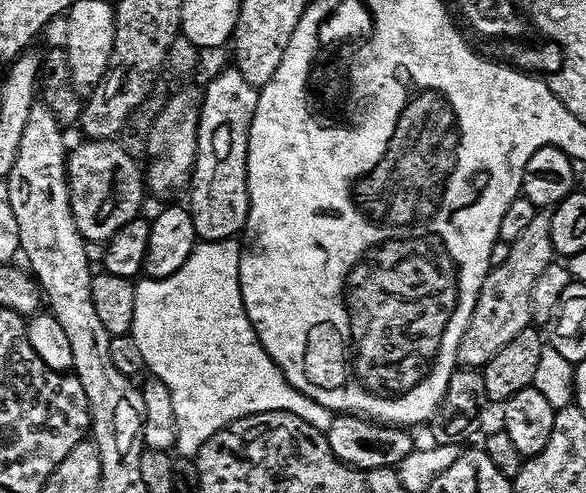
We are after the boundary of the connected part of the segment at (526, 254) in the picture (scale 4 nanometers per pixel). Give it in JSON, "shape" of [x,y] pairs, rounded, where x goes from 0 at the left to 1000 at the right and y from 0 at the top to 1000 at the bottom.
{"shape":[[[920,426],[910,448],[892,467],[892,475],[886,475],[886,483],[879,483],[879,491],[869,495],[863,527],[855,538],[836,544],[828,558],[828,570],[817,588],[817,604],[811,613],[811,629],[804,629],[804,653],[797,653],[797,669],[790,669],[790,686],[783,686],[780,734],[785,744],[816,751],[826,746],[831,734],[838,734],[838,726],[845,726],[845,718],[852,718],[852,710],[858,710],[858,702],[865,702],[865,694],[872,694],[872,686],[879,686],[879,677],[886,677],[886,669],[904,663],[906,580],[913,580],[913,564],[920,564],[920,556],[927,556],[927,548],[933,548],[933,540],[945,533],[945,527],[937,430]]]}

